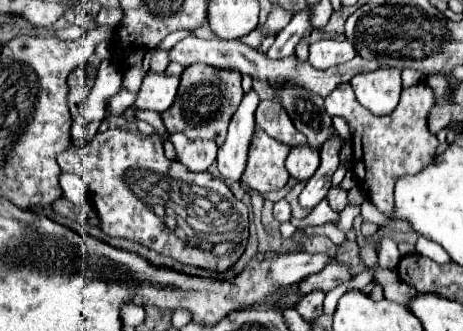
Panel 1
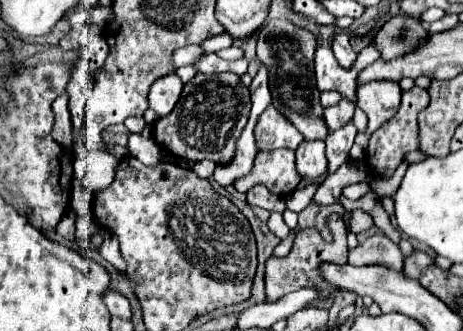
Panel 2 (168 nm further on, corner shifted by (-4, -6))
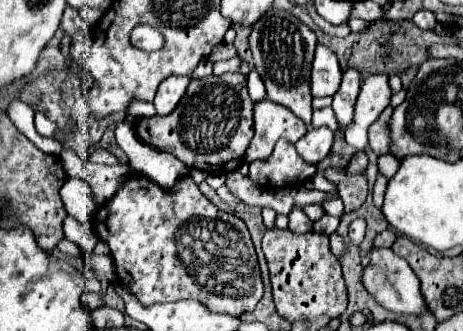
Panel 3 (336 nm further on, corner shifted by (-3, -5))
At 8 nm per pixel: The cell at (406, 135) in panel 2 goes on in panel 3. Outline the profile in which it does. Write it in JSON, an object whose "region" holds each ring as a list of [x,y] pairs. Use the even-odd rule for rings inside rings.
{"region":[[[388,106],[380,116],[378,120],[368,128],[368,144],[370,148],[382,156],[382,154],[388,154],[388,148],[390,148],[390,134],[388,134],[388,120],[392,116],[392,108]]]}

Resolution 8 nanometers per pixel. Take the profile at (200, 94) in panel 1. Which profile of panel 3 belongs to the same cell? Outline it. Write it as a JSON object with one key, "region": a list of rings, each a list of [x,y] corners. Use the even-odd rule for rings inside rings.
{"region":[[[242,72],[210,76],[192,80],[172,114],[136,120],[134,132],[142,142],[174,154],[188,168],[220,176],[236,170],[244,160],[254,134],[252,106],[254,102],[248,96],[246,76]]]}

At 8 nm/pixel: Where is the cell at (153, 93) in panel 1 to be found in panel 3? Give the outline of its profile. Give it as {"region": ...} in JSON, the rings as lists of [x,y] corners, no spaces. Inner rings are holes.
{"region":[[[168,76],[168,78],[158,86],[158,92],[156,92],[156,98],[154,98],[156,112],[158,112],[160,116],[170,114],[170,112],[176,108],[176,104],[180,102],[180,98],[184,96],[188,84],[190,84],[190,80],[184,78],[184,76]]]}

